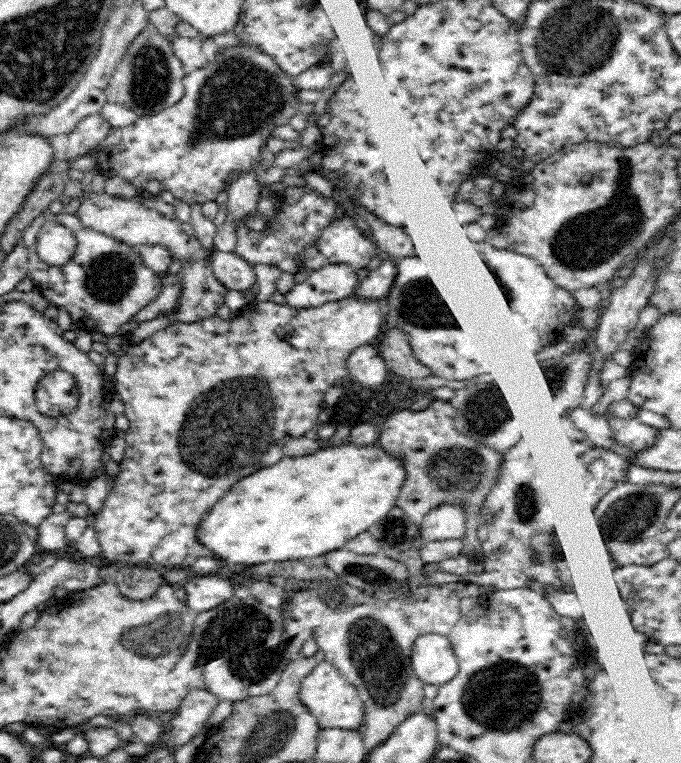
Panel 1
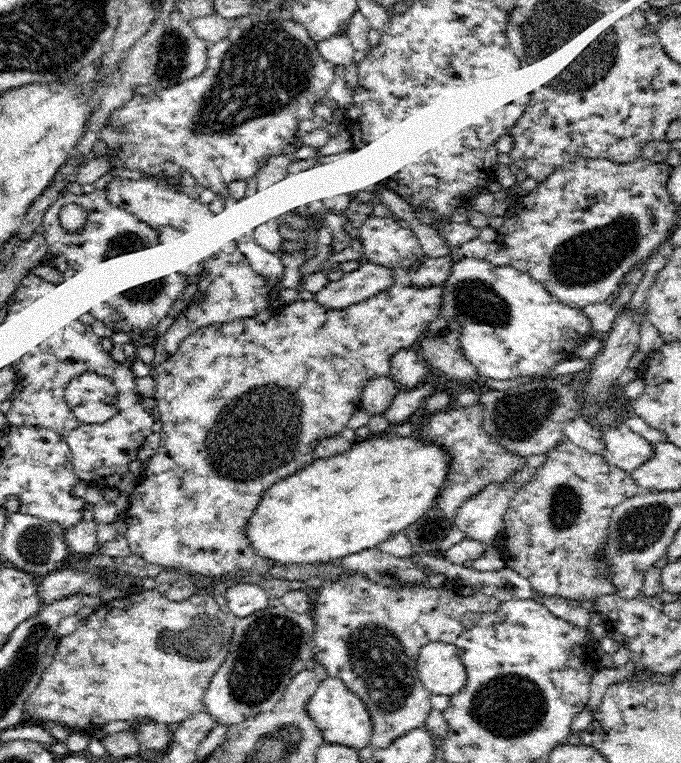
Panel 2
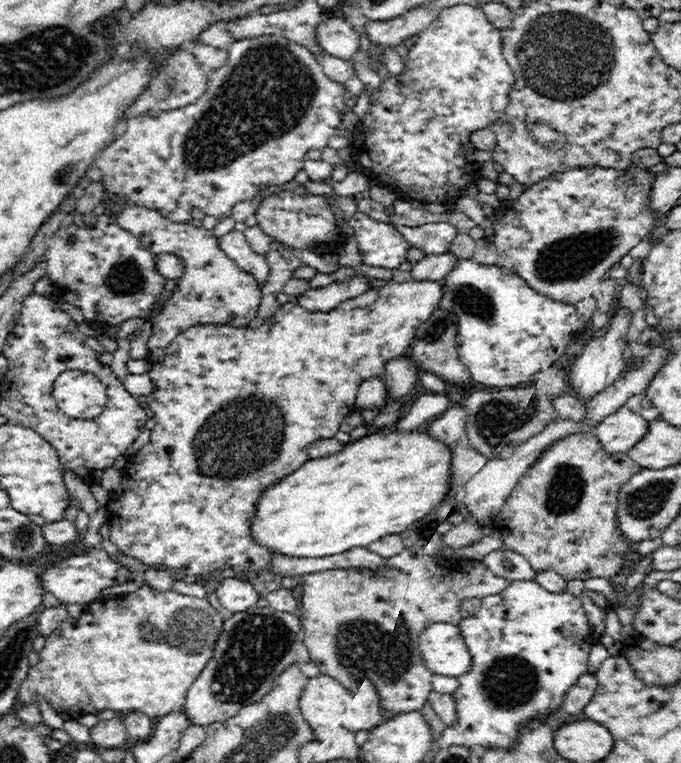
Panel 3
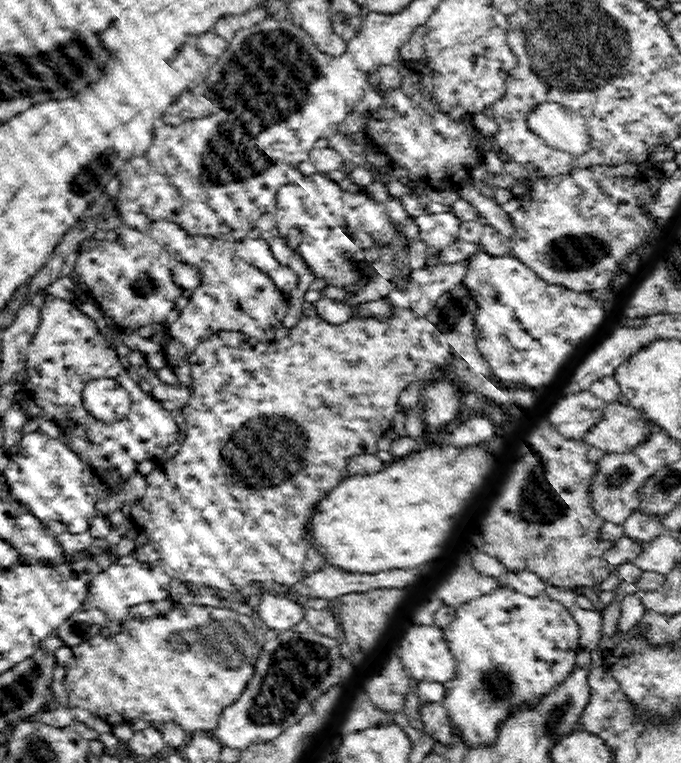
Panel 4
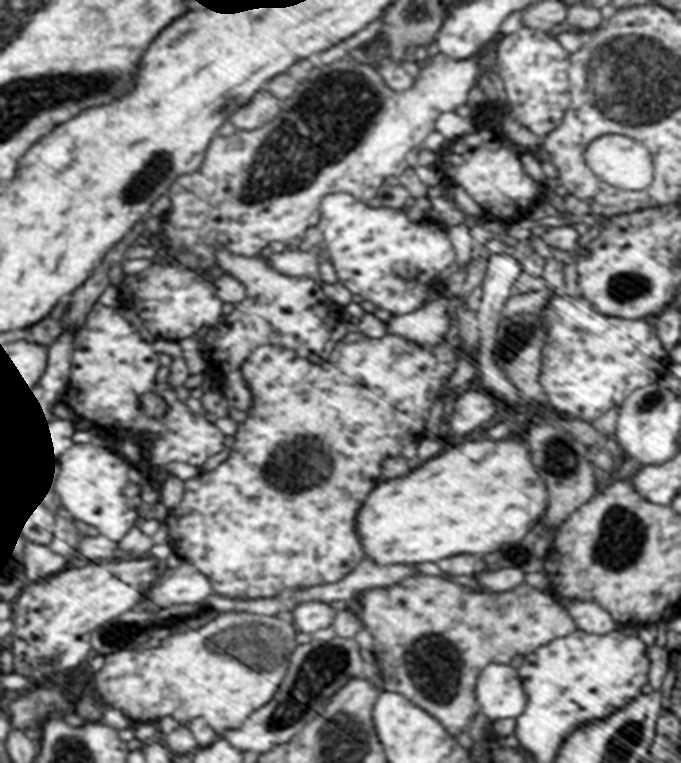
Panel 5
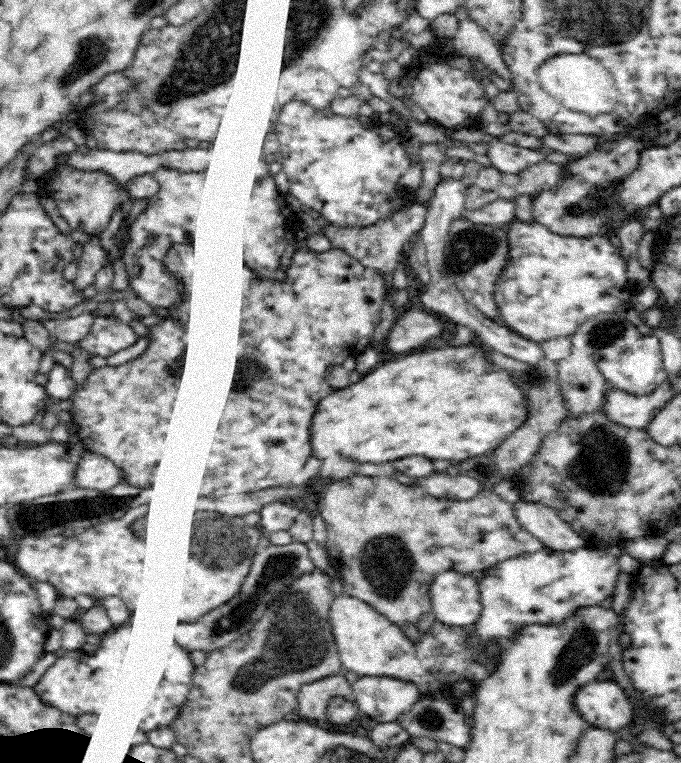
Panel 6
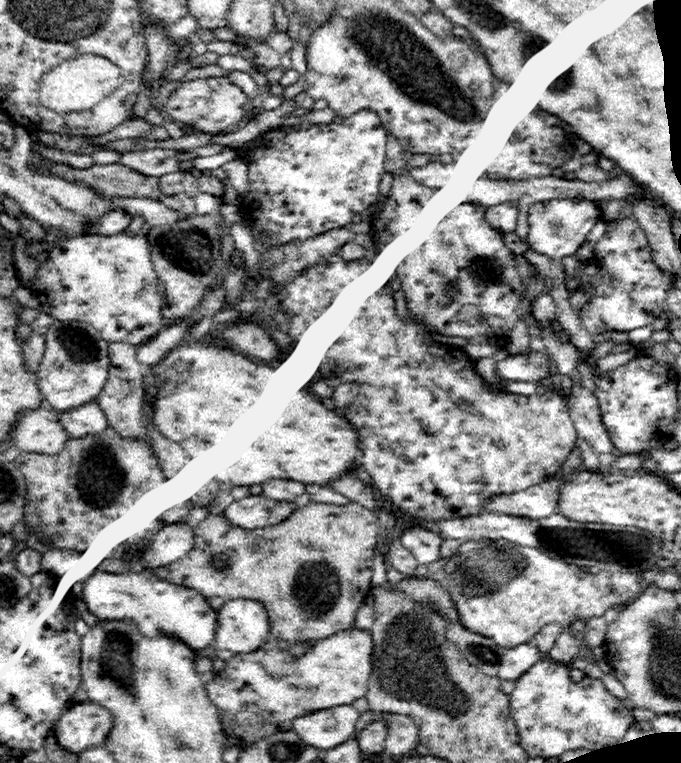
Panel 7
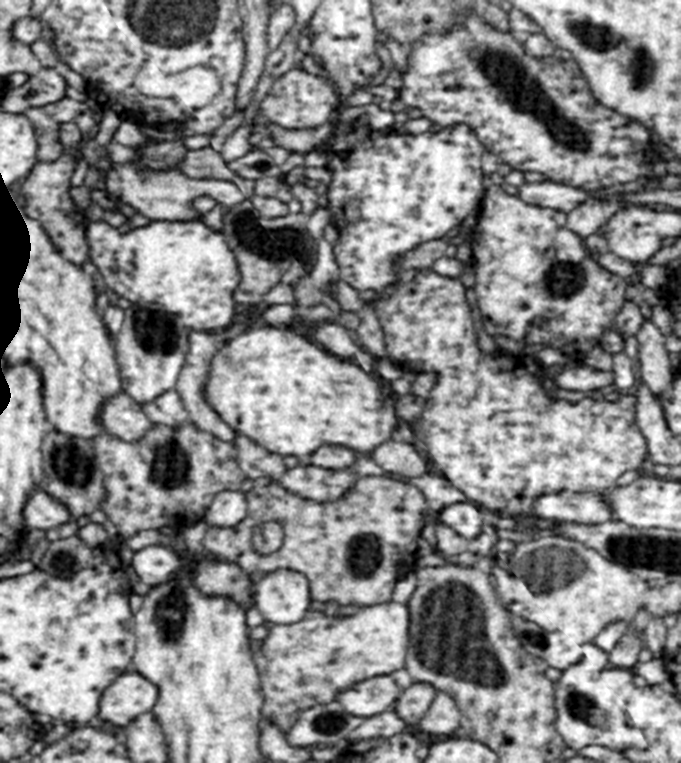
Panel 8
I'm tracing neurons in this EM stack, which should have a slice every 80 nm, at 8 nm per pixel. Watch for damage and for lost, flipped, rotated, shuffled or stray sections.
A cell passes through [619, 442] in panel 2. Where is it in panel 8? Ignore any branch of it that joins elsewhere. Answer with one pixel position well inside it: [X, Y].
[168, 409]

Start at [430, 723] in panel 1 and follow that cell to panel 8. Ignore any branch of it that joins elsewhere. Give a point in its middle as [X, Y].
[375, 695]

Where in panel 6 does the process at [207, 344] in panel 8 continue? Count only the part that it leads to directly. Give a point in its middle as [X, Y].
[583, 385]

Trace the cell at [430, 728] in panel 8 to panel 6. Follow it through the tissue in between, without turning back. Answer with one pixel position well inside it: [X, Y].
[312, 699]

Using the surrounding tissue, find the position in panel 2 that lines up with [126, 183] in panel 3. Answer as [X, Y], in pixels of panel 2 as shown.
[124, 159]

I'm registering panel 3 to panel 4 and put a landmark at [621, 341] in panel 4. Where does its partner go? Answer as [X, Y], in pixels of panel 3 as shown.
[659, 358]

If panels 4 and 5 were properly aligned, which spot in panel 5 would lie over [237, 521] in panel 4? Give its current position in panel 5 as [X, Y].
[273, 527]

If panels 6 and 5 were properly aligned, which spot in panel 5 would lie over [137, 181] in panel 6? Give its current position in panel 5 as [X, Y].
[219, 288]

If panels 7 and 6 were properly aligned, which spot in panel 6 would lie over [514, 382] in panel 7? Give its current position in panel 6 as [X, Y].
[127, 355]

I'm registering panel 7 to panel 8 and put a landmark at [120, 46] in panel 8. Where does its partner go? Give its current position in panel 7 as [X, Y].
[23, 59]

